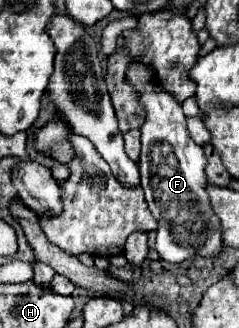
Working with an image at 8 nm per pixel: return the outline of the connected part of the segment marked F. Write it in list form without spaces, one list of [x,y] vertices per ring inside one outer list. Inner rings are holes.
[[[132,60],[126,70],[126,78],[130,80],[132,88],[138,88],[142,92],[142,108],[146,108],[146,120],[142,124],[142,154],[140,154],[140,184],[146,194],[146,202],[154,218],[160,222],[158,226],[158,238],[156,238],[156,250],[162,260],[166,262],[184,262],[192,254],[200,256],[216,256],[222,248],[222,236],[220,236],[220,224],[214,216],[208,194],[204,190],[206,174],[206,158],[204,152],[194,140],[190,140],[188,128],[186,128],[186,116],[182,112],[182,106],[170,92],[162,92],[158,84],[152,84],[150,80],[152,68],[146,68],[146,64]],[[160,152],[170,152],[170,158],[166,160]]]

